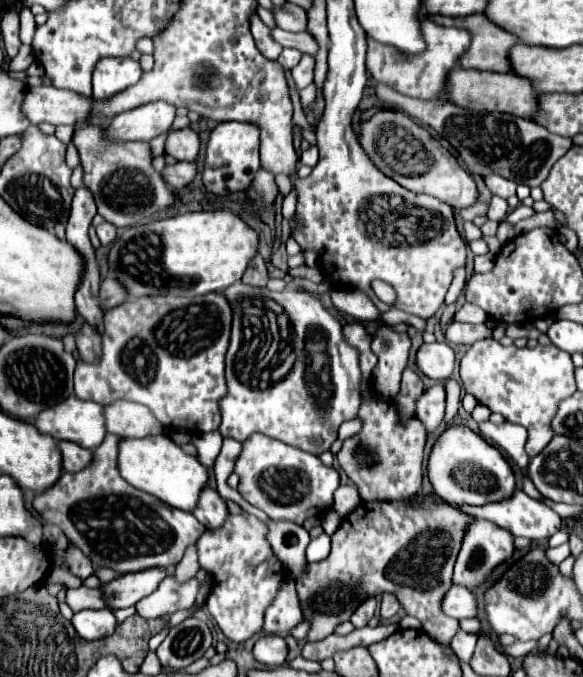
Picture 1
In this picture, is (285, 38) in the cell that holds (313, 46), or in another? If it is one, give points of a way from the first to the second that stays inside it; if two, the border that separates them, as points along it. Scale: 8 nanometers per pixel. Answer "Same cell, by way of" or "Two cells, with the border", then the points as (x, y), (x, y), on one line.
Same cell, by way of (299, 39)

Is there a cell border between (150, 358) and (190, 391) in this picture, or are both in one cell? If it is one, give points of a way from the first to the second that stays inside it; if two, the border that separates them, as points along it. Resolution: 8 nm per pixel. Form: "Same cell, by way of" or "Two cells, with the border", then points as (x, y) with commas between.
Same cell, by way of (160, 352), (184, 391)

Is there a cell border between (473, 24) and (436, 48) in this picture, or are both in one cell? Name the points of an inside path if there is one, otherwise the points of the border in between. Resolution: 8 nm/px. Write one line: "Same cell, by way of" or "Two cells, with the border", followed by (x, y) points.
Two cells, with the border (421, 22), (433, 20), (439, 25), (460, 27), (469, 32), (471, 42), (469, 48), (466, 48), (465, 53), (461, 55), (458, 62), (459, 65)

